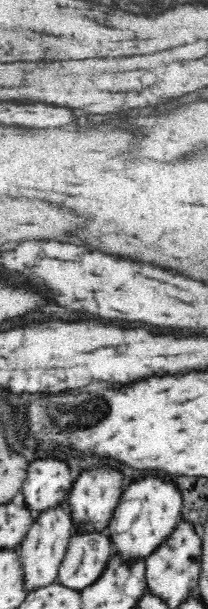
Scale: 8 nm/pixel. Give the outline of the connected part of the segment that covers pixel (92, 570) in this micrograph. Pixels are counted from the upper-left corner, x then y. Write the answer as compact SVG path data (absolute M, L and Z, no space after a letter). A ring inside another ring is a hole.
M75 532L58 569L57 583L79 593L88 590L101 577L113 555L106 534Z

